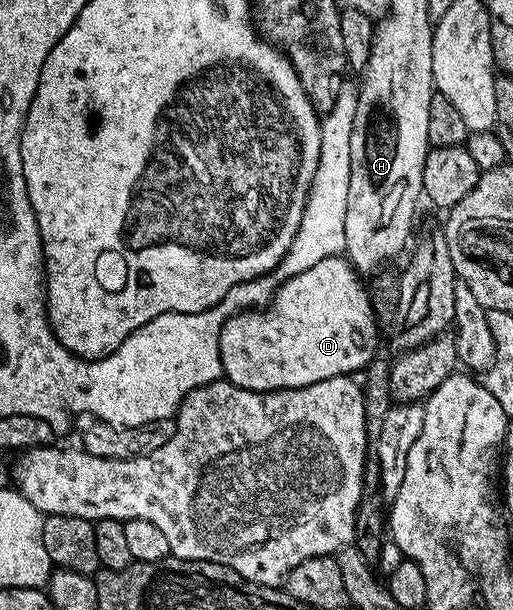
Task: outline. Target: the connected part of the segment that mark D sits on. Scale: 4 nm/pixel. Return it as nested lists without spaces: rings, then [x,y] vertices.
[[[346,256],[326,257],[321,263],[313,263],[309,271],[286,278],[276,288],[274,297],[266,307],[252,307],[234,313],[219,332],[219,354],[223,377],[242,389],[258,393],[272,393],[278,389],[309,387],[309,383],[321,383],[321,379],[333,379],[355,375],[366,370],[377,355],[381,330],[375,321],[370,305],[368,286],[355,272],[355,266]]]

